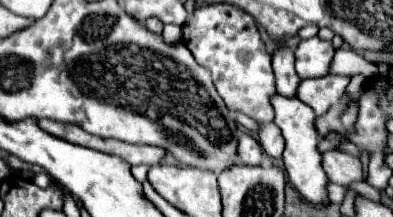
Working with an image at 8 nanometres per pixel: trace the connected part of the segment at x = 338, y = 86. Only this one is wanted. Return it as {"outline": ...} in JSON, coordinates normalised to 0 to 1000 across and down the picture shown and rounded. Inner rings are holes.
{"outline":[[[830,346],[814,364],[768,364],[763,429],[753,438],[763,465],[789,484],[804,530],[830,530],[835,502],[860,475],[875,438],[875,410],[885,392],[891,355],[870,346]]]}

